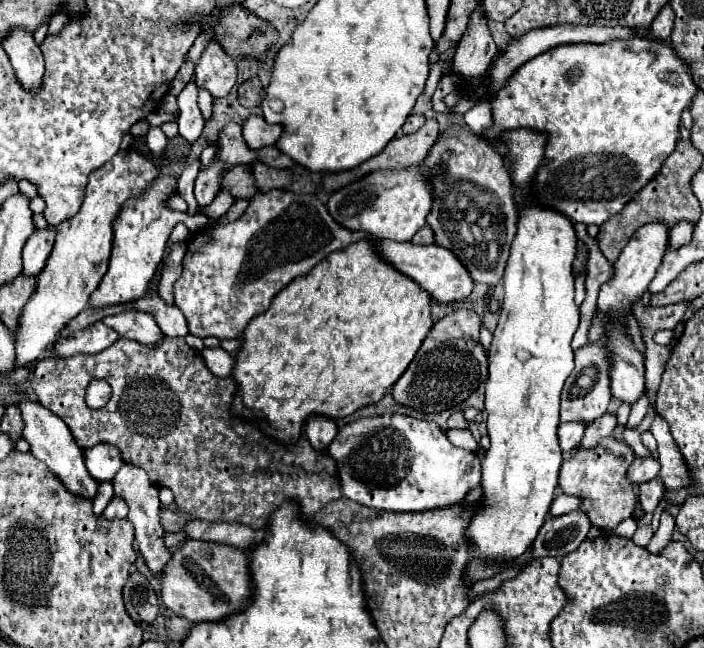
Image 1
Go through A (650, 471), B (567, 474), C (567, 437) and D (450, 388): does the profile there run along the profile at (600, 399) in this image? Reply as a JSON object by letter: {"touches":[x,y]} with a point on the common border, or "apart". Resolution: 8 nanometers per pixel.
{"A":"apart","B":"apart","C":{"touches":[574,420]},"D":"apart"}

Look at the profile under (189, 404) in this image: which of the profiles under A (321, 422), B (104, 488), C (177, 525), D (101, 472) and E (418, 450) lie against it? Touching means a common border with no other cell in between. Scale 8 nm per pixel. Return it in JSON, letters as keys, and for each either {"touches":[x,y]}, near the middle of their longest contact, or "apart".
{"A":{"touches":[312,445]},"B":"apart","C":{"touches":[182,512]},"D":{"touches":[108,444]},"E":{"touches":[337,470]}}

